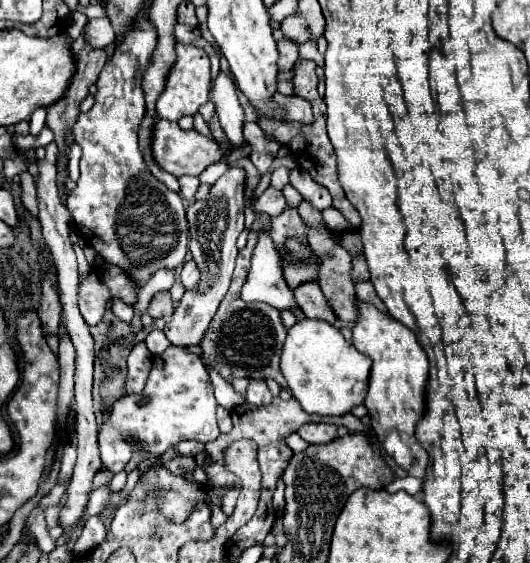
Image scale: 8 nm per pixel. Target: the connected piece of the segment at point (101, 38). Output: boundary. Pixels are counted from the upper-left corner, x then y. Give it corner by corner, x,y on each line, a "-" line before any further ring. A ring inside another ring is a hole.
94,18
86,24
86,38
92,46
98,46
98,48
108,48
116,34
112,30
112,24
108,18

